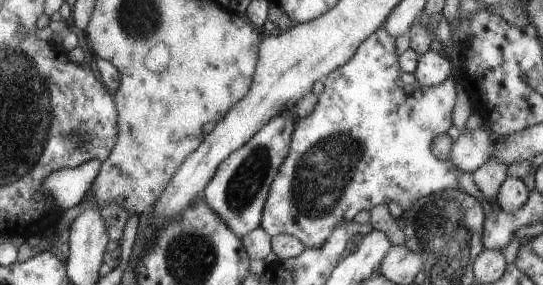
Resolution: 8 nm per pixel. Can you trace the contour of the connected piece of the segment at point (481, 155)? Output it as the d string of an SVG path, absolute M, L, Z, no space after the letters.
M462 129L452 141L447 159L462 173L471 173L489 159L493 144L482 129Z

